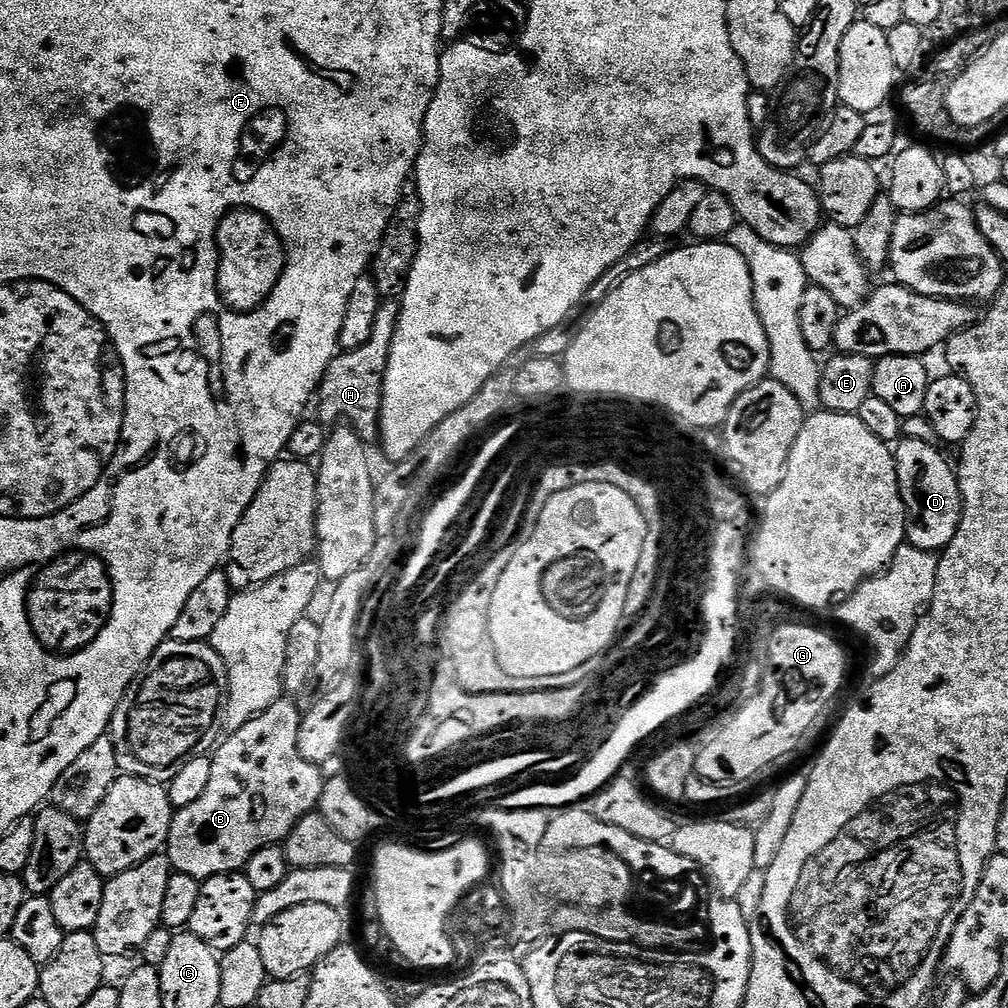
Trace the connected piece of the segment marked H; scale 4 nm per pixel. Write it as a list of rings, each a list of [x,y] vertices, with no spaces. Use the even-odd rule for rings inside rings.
[[[385,299],[378,310],[378,318],[374,318],[374,334],[370,334],[369,340],[362,346],[358,346],[356,350],[341,351],[330,362],[318,389],[321,416],[319,419],[325,425],[332,426],[337,422],[347,422],[356,429],[356,433],[364,441],[372,442],[377,439],[380,431],[380,407],[386,362],[390,358],[390,342],[394,338],[399,317],[399,299]]]

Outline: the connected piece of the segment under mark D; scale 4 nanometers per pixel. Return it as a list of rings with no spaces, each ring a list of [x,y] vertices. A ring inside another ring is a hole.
[[[907,438],[901,439],[894,448],[900,493],[908,511],[907,543],[913,544],[918,550],[937,554],[947,548],[954,534],[958,534],[964,513],[964,500],[960,497],[956,468],[948,465],[947,458],[939,451],[941,449],[937,445]]]

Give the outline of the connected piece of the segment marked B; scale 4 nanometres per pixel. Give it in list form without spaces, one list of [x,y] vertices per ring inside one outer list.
[[[281,698],[275,700],[270,707],[262,710],[262,714],[258,714],[250,722],[246,722],[246,726],[242,726],[242,730],[225,735],[225,740],[219,741],[218,747],[211,753],[212,765],[210,766],[210,783],[206,786],[202,798],[198,798],[198,802],[190,802],[190,806],[179,809],[173,815],[172,825],[168,831],[168,843],[166,845],[166,855],[168,863],[172,865],[175,871],[182,874],[190,874],[195,880],[209,880],[211,876],[221,876],[227,872],[239,872],[247,869],[250,858],[254,854],[258,854],[258,850],[262,850],[271,844],[280,844],[290,834],[290,830],[294,830],[294,826],[306,814],[317,811],[320,795],[323,792],[323,786],[326,781],[320,772],[319,764],[311,764],[302,756],[298,746],[298,738],[300,737],[300,721],[302,719],[302,708],[295,704],[295,699]]]

